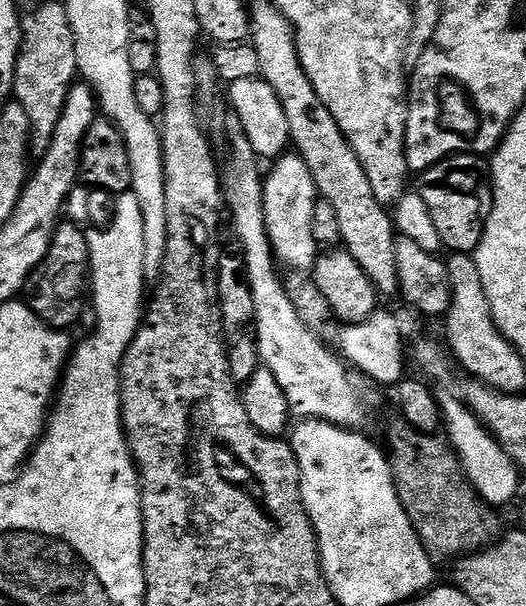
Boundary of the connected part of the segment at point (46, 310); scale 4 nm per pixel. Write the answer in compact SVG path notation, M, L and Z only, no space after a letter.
M62 221L53 231L53 239L49 251L43 261L25 283L23 301L26 306L39 316L41 322L53 327L54 330L68 331L68 326L77 322L77 317L87 310L87 291L91 286L89 269L89 240L86 231L80 230L76 221Z

